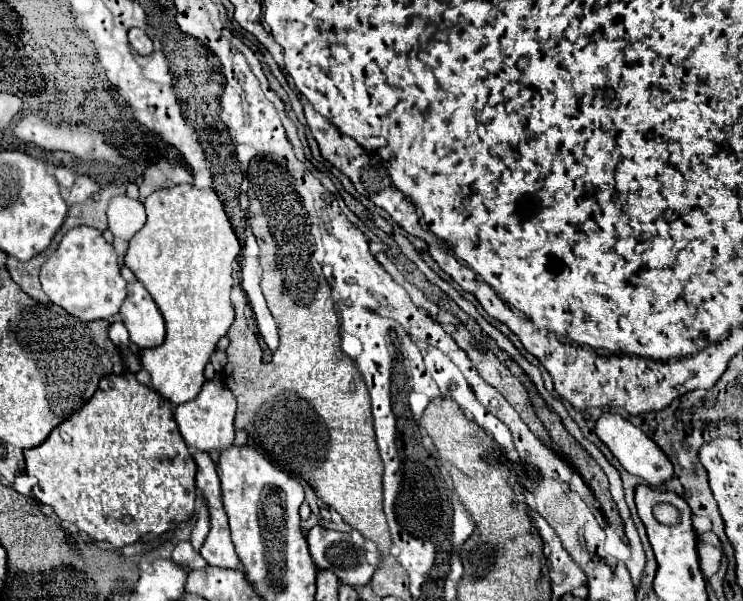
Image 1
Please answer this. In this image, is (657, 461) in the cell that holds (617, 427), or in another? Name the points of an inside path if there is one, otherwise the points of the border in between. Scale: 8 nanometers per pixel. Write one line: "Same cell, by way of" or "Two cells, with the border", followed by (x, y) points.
Same cell, by way of (639, 445)

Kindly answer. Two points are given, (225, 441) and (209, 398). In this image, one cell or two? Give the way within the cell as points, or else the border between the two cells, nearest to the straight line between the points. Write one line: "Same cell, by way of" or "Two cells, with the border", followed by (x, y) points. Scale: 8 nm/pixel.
Same cell, by way of (226, 433)

